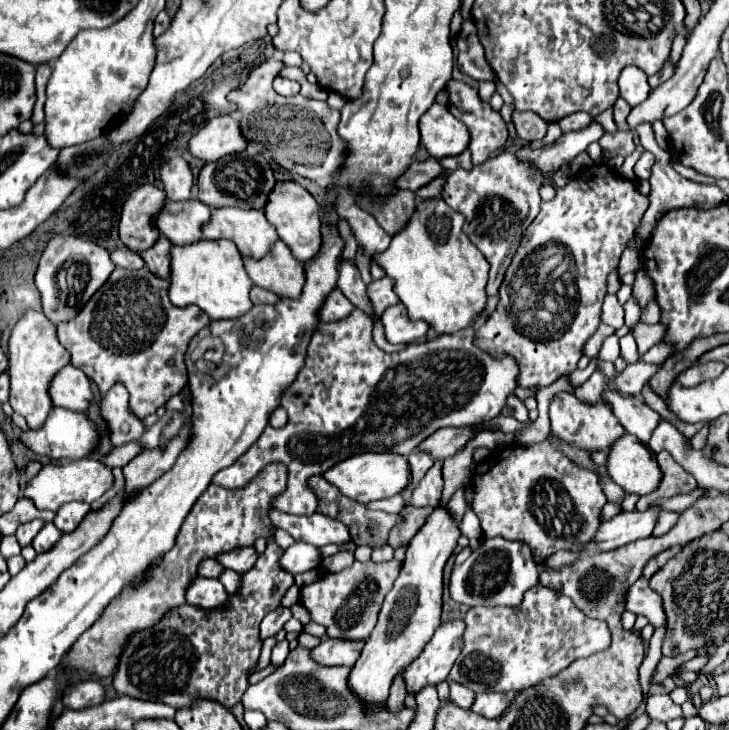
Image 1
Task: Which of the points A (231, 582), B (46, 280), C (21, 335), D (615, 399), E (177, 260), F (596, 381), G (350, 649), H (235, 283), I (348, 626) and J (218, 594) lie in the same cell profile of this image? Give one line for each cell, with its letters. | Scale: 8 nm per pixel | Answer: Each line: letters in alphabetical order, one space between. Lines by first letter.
A
B
C
D
E H
F
G
I
J

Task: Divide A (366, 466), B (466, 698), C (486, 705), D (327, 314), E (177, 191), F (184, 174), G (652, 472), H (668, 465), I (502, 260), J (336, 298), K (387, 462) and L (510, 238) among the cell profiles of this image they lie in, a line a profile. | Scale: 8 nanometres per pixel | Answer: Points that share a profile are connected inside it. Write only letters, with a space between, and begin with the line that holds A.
A K
B
C
D J
E F
G
H
I L

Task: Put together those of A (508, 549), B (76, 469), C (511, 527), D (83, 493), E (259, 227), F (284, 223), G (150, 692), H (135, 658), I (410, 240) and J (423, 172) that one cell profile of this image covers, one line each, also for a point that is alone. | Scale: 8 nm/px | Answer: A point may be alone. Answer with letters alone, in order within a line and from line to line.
A
B D
C
E
F
G H
I
J

